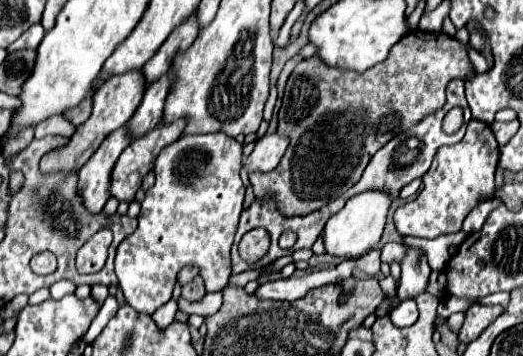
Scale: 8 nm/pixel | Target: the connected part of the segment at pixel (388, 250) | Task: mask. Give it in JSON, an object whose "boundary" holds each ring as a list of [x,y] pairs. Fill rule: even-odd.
{"boundary":[[[384,243],[382,245],[382,261],[384,263],[392,263],[392,261],[402,261],[402,257],[406,255],[406,245],[402,243]]]}

